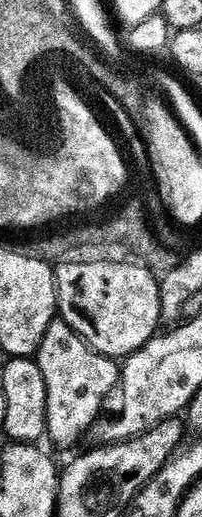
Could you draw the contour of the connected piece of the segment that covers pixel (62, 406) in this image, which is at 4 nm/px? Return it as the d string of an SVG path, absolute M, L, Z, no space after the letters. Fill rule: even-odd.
M53 324L47 330L37 351L37 367L41 375L41 381L47 394L47 405L45 407L45 434L48 434L59 446L71 446L78 438L82 439L91 426L96 425L99 409L103 406L103 390L99 382L87 370L82 370L77 363L71 359L67 346L77 342L76 335L70 326L66 324Z

